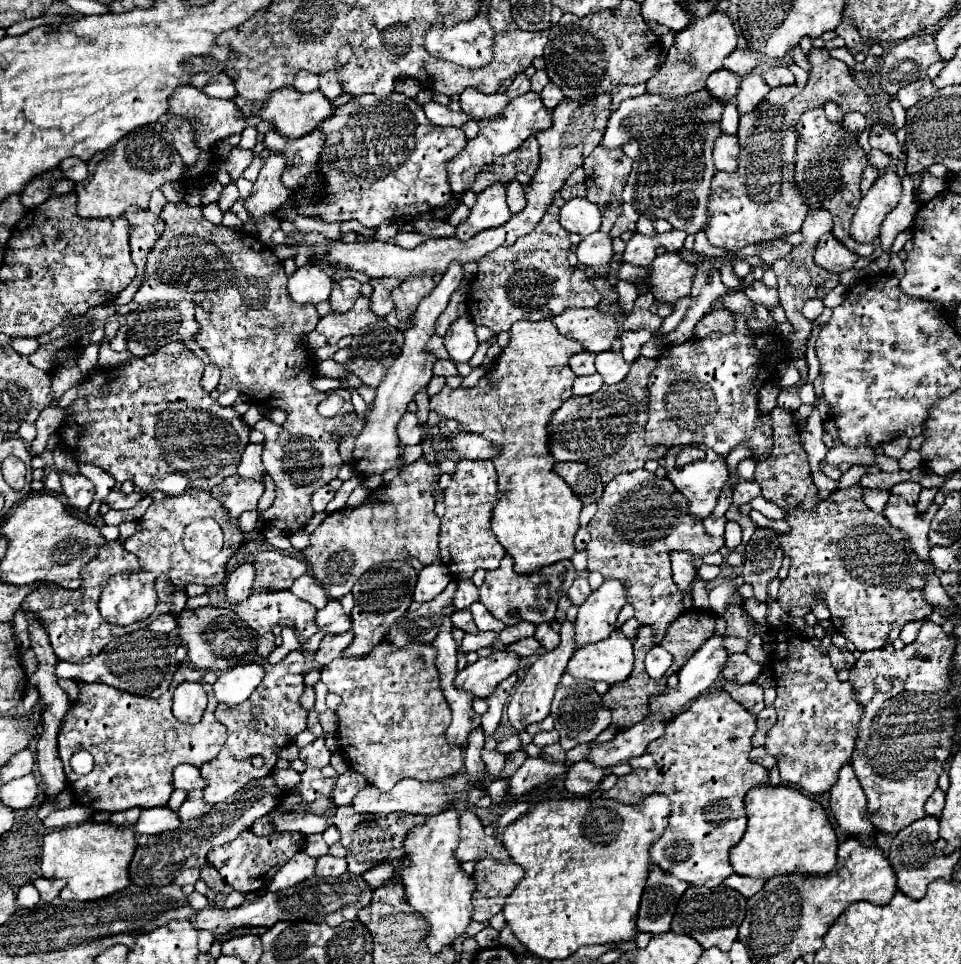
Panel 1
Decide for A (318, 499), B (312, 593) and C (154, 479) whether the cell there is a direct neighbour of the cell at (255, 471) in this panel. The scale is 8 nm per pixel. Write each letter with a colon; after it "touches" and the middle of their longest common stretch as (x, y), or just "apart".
A: apart
B: apart
C: touches (241, 457)

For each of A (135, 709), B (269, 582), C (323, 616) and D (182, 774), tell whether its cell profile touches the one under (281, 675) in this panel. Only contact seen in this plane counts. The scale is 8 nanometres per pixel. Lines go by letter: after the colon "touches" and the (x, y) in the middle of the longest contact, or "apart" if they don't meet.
A: touches (225, 739)
B: apart
C: apart
D: touches (203, 778)

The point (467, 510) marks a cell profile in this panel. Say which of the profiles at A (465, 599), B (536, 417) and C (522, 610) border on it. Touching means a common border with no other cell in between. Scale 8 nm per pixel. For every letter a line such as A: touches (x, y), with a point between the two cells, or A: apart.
A: touches (464, 578)
B: touches (493, 507)
C: touches (499, 564)

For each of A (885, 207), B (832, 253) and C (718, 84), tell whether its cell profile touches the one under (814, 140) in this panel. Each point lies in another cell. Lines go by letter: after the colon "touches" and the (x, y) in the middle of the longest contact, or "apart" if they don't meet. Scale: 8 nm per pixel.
A: touches (850, 224)
B: touches (844, 244)
C: apart

